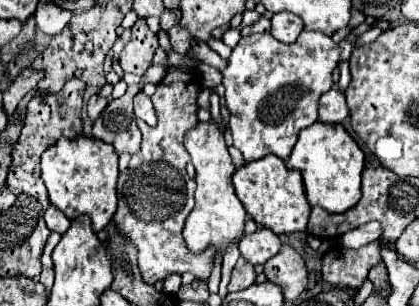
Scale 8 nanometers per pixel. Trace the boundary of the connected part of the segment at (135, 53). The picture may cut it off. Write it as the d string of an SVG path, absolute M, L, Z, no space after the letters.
M138 19L132 27L132 39L122 49L122 69L142 77L152 65L154 51L158 47L158 37L146 25L146 19Z

